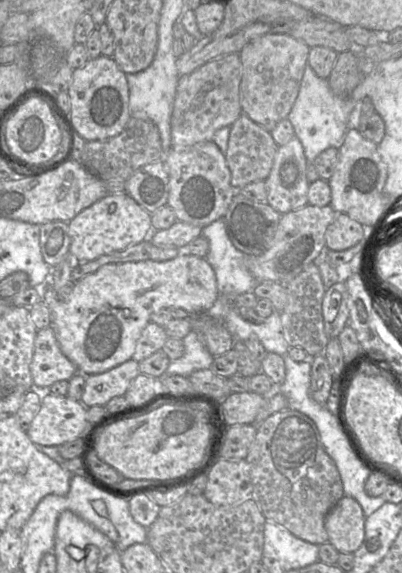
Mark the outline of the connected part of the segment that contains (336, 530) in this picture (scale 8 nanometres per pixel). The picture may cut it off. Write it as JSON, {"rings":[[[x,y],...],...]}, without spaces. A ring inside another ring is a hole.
{"rings":[[[344,495],[326,515],[328,541],[339,553],[354,553],[364,540],[365,520],[360,503]]]}

